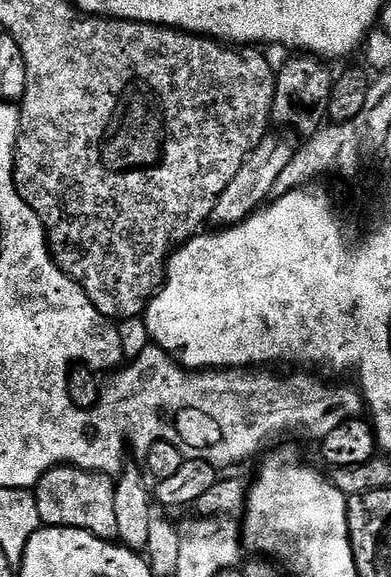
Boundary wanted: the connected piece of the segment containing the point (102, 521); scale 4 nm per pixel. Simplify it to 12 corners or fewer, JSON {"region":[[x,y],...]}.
{"region":[[52,468],[35,489],[39,518],[116,541],[112,476]]}

